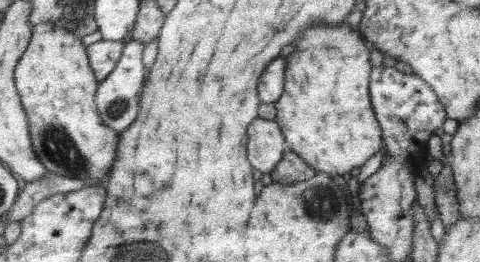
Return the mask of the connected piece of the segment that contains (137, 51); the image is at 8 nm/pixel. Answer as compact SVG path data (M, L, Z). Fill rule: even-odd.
M129 40L114 71L107 76L106 80L100 82L98 87L96 98L98 99L99 112L103 115L103 122L107 123L107 126L113 128L115 132L119 132L119 135L130 128L131 124L135 124L139 113L143 109L142 93L145 87L142 83L143 79L145 79L143 47L144 45L140 41Z

